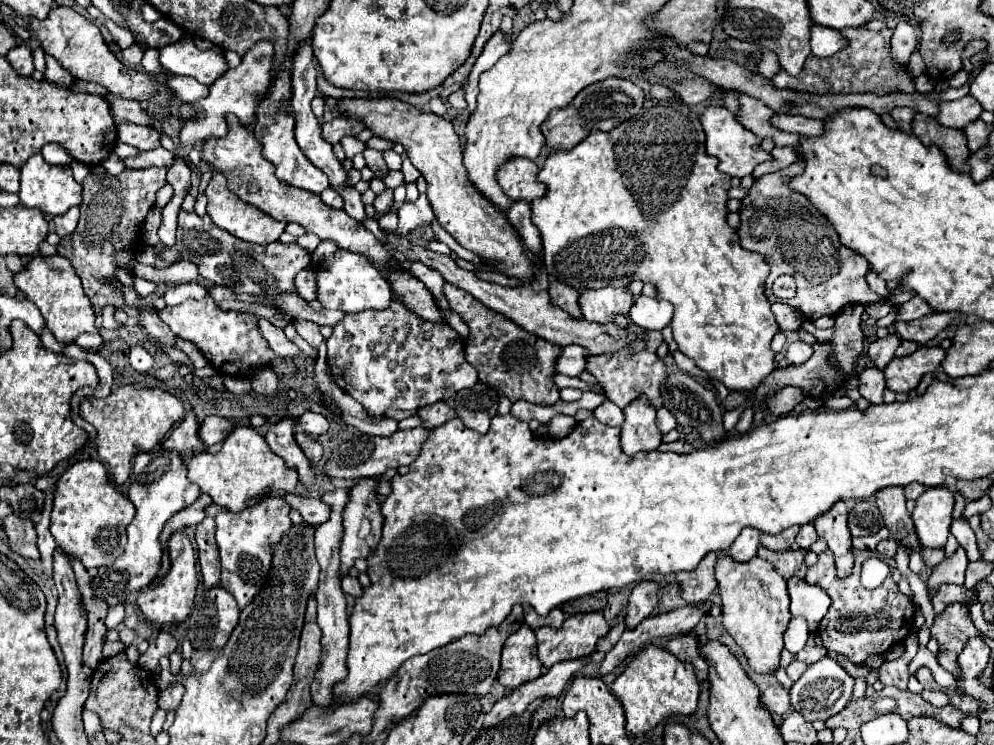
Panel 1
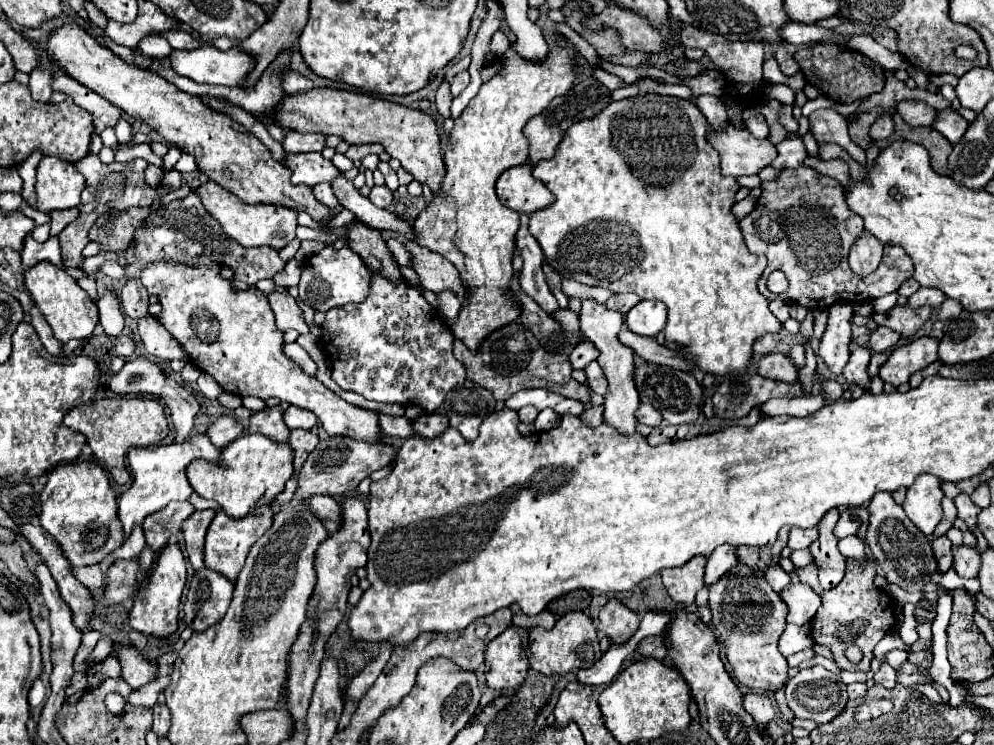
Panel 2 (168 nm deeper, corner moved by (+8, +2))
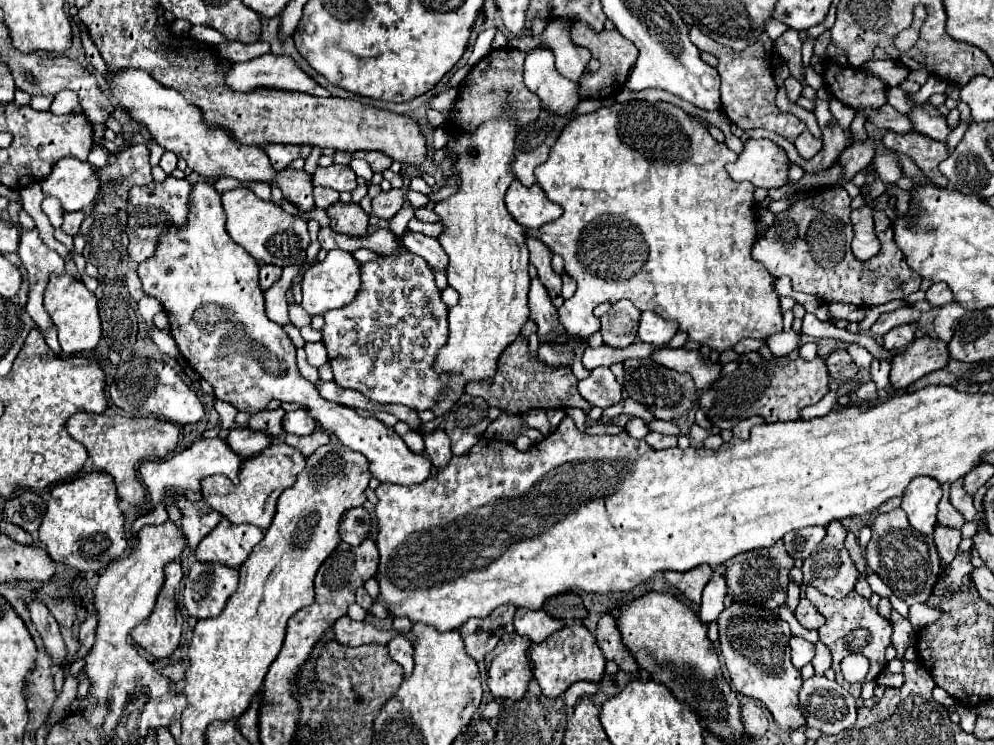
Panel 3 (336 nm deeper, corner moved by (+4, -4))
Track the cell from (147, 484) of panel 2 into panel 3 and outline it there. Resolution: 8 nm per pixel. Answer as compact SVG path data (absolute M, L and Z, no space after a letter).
M199 439L185 451L177 453L171 459L155 459L155 461L143 461L139 465L139 475L147 487L151 505L169 505L177 503L179 497L183 497L187 491L199 491L199 481L205 475L227 475L233 483L237 483L237 473L241 467L241 457L229 449L229 445L219 439Z

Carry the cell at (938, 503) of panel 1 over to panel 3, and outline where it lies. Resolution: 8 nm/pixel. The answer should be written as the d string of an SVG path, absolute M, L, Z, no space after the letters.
M915 477L909 487L905 489L901 509L907 513L907 519L913 529L917 529L923 535L931 535L935 525L937 525L937 503L941 499L941 485L935 479L929 477Z

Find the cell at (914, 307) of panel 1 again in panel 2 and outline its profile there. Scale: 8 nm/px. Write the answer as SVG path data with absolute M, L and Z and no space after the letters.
M921 287L919 291L915 291L911 297L909 297L909 305L911 307L921 307L921 305L931 305L931 307L939 307L943 303L945 295L935 289L935 287Z

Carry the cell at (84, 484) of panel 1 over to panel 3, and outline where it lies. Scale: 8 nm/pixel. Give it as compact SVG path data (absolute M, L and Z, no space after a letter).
M93 471L85 473L83 477L77 477L73 481L57 483L51 489L51 497L47 501L47 511L39 527L39 541L45 543L45 549L53 561L61 561L63 565L69 565L77 571L99 571L107 567L111 561L119 559L125 553L125 517L119 509L119 497L115 491L115 483L111 475Z

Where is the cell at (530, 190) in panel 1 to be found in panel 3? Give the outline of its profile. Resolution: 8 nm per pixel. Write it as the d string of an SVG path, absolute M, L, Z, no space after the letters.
M515 179L507 189L505 203L513 219L527 229L539 229L541 225L561 217L561 207L549 201L537 183L533 187L525 187Z

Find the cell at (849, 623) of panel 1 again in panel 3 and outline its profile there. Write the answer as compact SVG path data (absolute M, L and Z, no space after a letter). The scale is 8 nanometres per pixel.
M807 585L805 589L805 597L817 607L817 611L825 617L825 625L819 629L819 641L825 643L833 655L833 669L837 673L837 681L853 695L853 697L859 697L861 695L861 685L863 683L849 683L845 681L841 669L839 669L839 663L843 657L847 657L849 653L863 653L869 661L871 661L871 669L867 673L867 679L865 681L871 681L879 675L881 667L885 665L885 649L891 645L889 637L891 637L891 623L881 617L877 613L875 607L869 605L869 599L861 597L857 591L851 591L847 597L843 599L831 599L827 595L823 595L821 591L815 591L815 587Z

